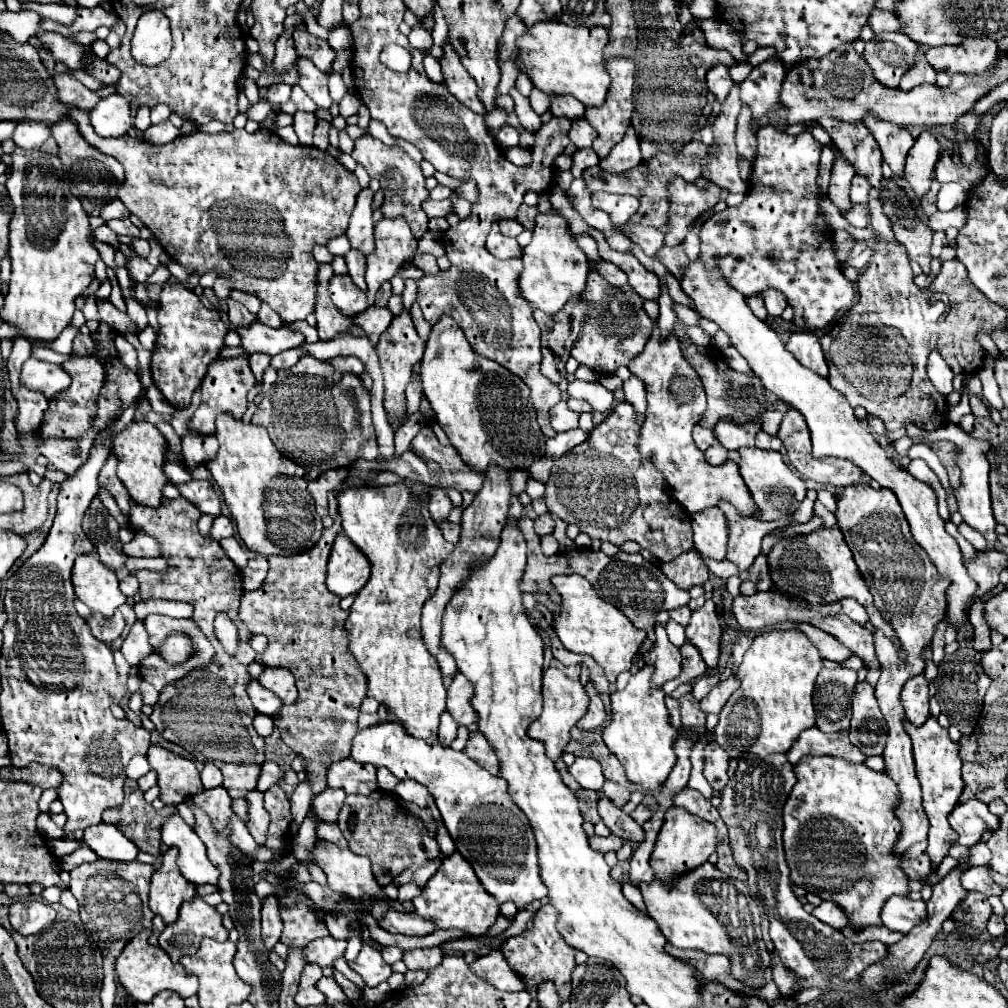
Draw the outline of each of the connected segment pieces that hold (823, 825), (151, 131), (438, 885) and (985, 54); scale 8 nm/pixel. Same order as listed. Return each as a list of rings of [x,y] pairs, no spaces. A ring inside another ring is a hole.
[[[805,755],[795,767],[797,783],[787,797],[783,807],[783,843],[785,855],[791,869],[791,881],[795,885],[807,887],[821,895],[821,899],[835,901],[843,911],[847,911],[849,925],[861,929],[867,925],[881,925],[879,913],[883,903],[891,895],[907,895],[907,877],[899,867],[901,857],[889,859],[889,853],[899,837],[899,821],[893,815],[893,807],[897,805],[897,787],[889,779],[887,773],[877,773],[865,767],[863,763],[847,763],[847,759],[839,757],[815,757]],[[809,879],[821,879],[821,887],[809,883]]]
[[[167,119],[163,123],[151,125],[143,135],[145,135],[145,141],[151,141],[155,145],[163,145],[163,143],[169,143],[169,141],[177,139],[181,135],[181,131]]]
[[[457,851],[449,857],[443,857],[439,871],[427,881],[423,895],[413,899],[413,905],[415,913],[433,919],[439,929],[461,929],[475,937],[485,935],[499,915],[499,903],[495,903],[495,899],[485,893],[471,863]]]
[[[961,37],[959,45],[927,47],[927,61],[937,73],[977,77],[999,57],[997,43],[985,37]]]

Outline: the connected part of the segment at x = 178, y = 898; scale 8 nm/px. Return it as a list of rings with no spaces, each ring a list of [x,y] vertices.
[[[169,847],[163,853],[161,867],[151,877],[149,907],[155,915],[161,915],[165,923],[173,923],[177,919],[179,905],[197,895],[195,885],[183,879],[175,859],[177,859],[175,847]]]

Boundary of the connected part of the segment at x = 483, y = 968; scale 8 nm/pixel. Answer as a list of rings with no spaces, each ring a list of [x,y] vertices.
[[[493,949],[491,953],[477,957],[477,961],[471,963],[469,967],[475,971],[475,975],[489,981],[493,987],[501,991],[525,991],[527,989],[523,979],[519,979],[519,975],[511,971],[511,965],[507,963],[507,959],[503,959],[503,953],[499,949]]]

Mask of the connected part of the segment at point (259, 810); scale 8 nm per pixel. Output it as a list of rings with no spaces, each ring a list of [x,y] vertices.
[[[251,791],[251,795],[247,795],[247,801],[249,801],[247,829],[259,845],[265,845],[267,829],[269,829],[269,815],[267,815],[267,809],[263,807],[263,793]]]

